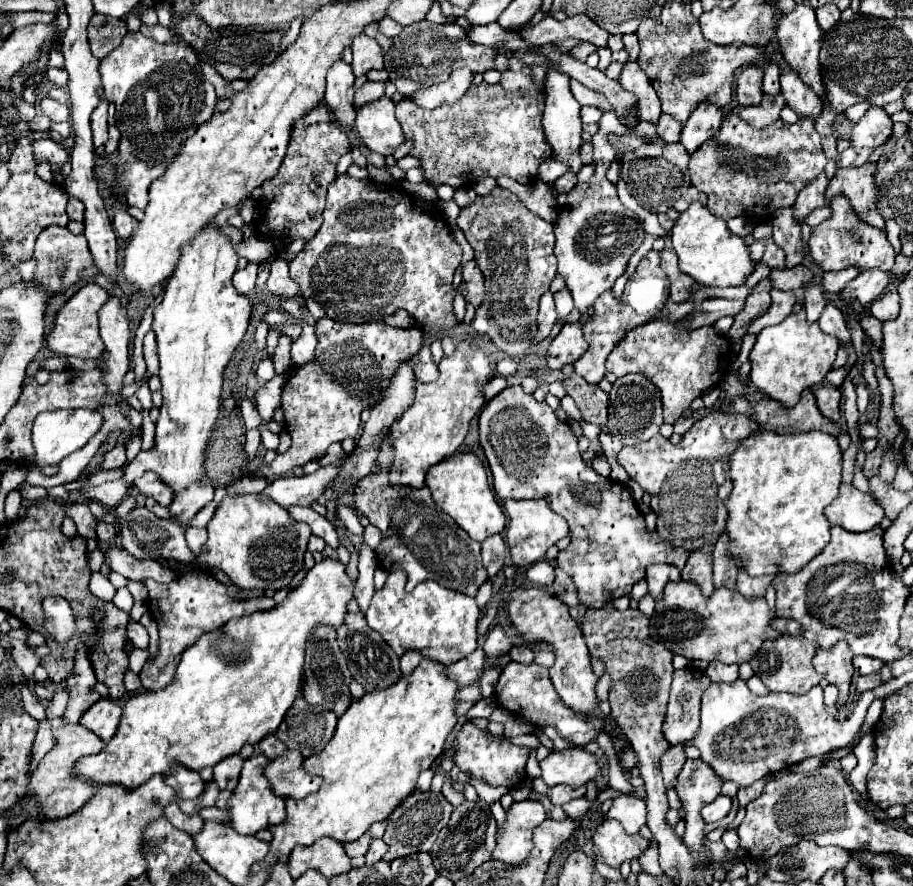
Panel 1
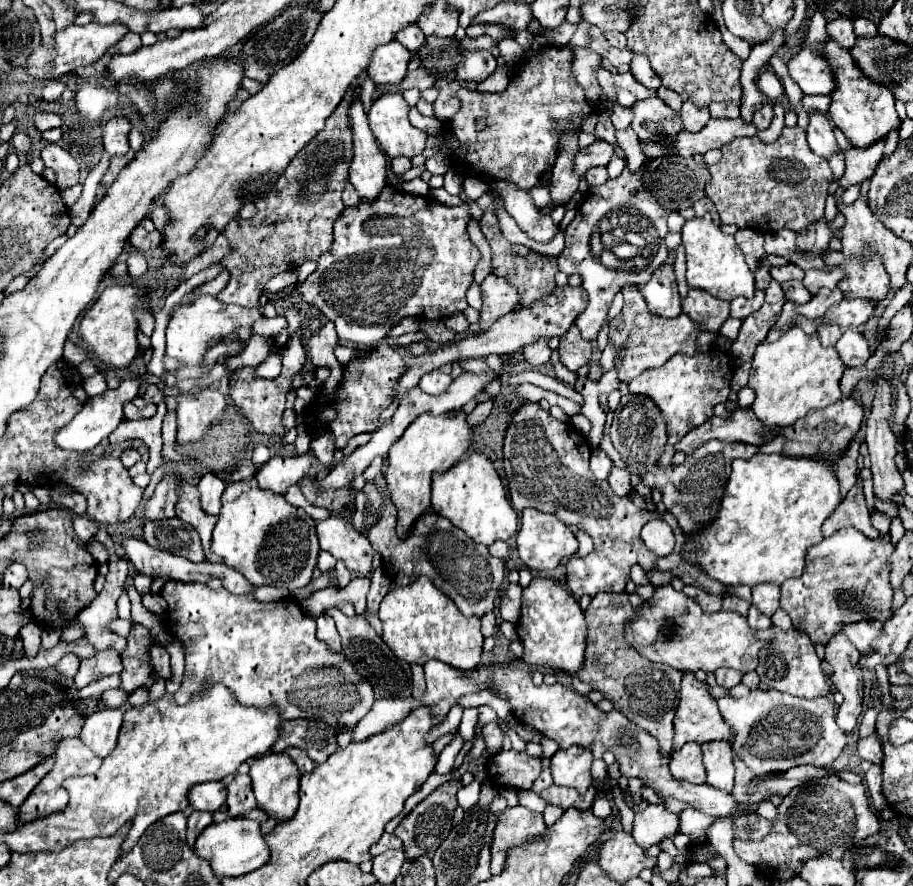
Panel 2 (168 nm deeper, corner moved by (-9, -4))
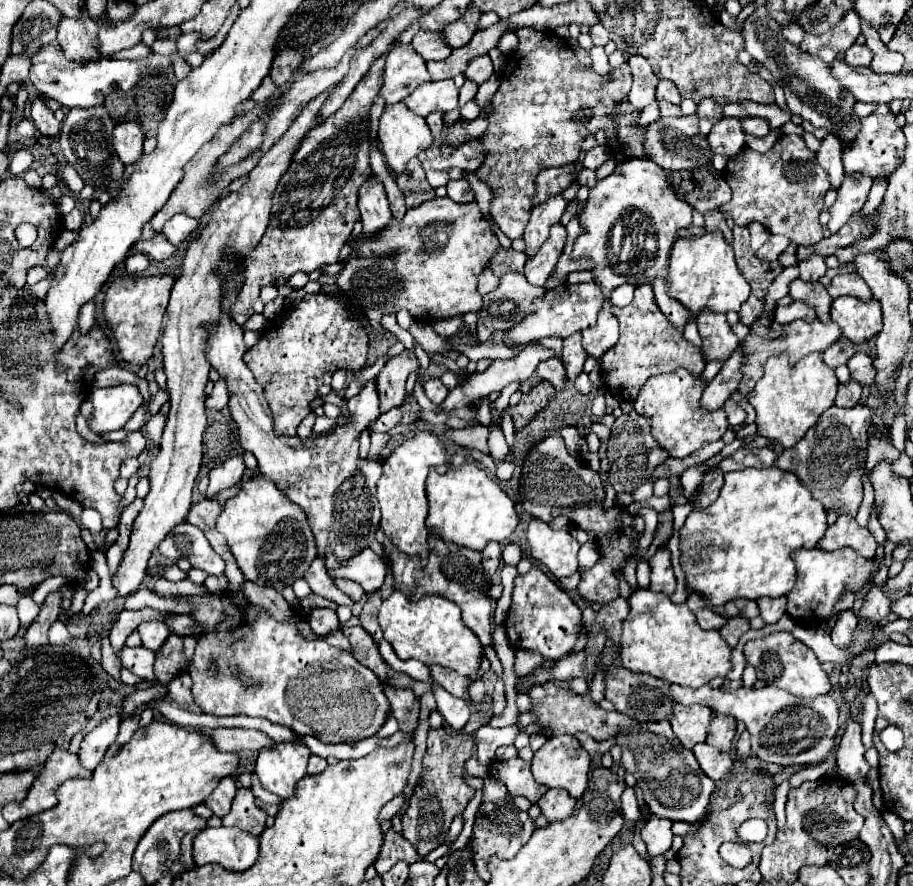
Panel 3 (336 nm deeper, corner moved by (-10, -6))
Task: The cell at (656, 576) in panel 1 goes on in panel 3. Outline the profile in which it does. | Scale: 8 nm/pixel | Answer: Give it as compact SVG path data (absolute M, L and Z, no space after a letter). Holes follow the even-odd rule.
M659 548L649 558L649 566L651 566L651 586L649 588L665 592L665 594L673 594L675 592L675 576L673 576L671 560L669 560L669 550Z

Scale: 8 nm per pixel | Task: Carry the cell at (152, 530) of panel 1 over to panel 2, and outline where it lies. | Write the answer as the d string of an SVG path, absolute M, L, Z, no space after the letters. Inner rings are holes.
M180 518L148 522L144 526L144 540L162 552L184 556L190 562L204 562L204 550L198 532Z

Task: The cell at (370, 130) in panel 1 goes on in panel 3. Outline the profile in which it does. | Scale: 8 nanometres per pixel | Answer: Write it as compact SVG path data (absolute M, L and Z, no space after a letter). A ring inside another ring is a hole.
M401 102L385 106L379 118L377 138L393 172L403 172L413 156L419 156L433 144L425 118Z

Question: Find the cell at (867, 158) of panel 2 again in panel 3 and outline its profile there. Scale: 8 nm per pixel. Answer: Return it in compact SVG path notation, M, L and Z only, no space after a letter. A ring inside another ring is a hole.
M845 174L845 180L837 192L835 204L829 208L831 220L827 228L837 232L855 212L859 212L871 190L871 178L859 178L859 174Z

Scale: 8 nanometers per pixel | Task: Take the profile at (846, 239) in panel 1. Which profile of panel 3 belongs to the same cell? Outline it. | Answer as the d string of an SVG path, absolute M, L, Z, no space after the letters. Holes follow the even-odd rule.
M835 298L831 304L831 318L843 330L843 338L853 344L861 344L871 336L879 334L881 324L881 306L877 298L871 302L859 302L859 298Z

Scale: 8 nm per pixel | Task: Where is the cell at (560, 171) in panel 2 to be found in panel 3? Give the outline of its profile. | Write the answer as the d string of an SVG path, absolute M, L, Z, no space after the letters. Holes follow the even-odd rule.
M555 194L551 198L547 198L547 202L533 206L529 224L527 224L525 234L523 234L523 240L527 244L527 250L525 250L527 256L533 256L541 248L541 244L549 236L549 228L561 220L567 204L569 202L563 198L563 194Z

